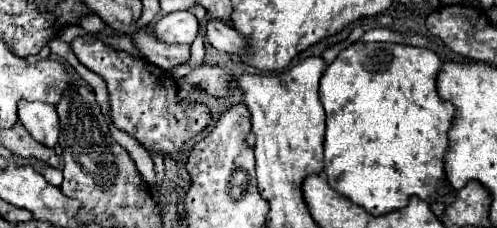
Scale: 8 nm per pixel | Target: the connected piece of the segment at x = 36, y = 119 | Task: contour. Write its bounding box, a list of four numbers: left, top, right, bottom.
[18,102,60,148]

